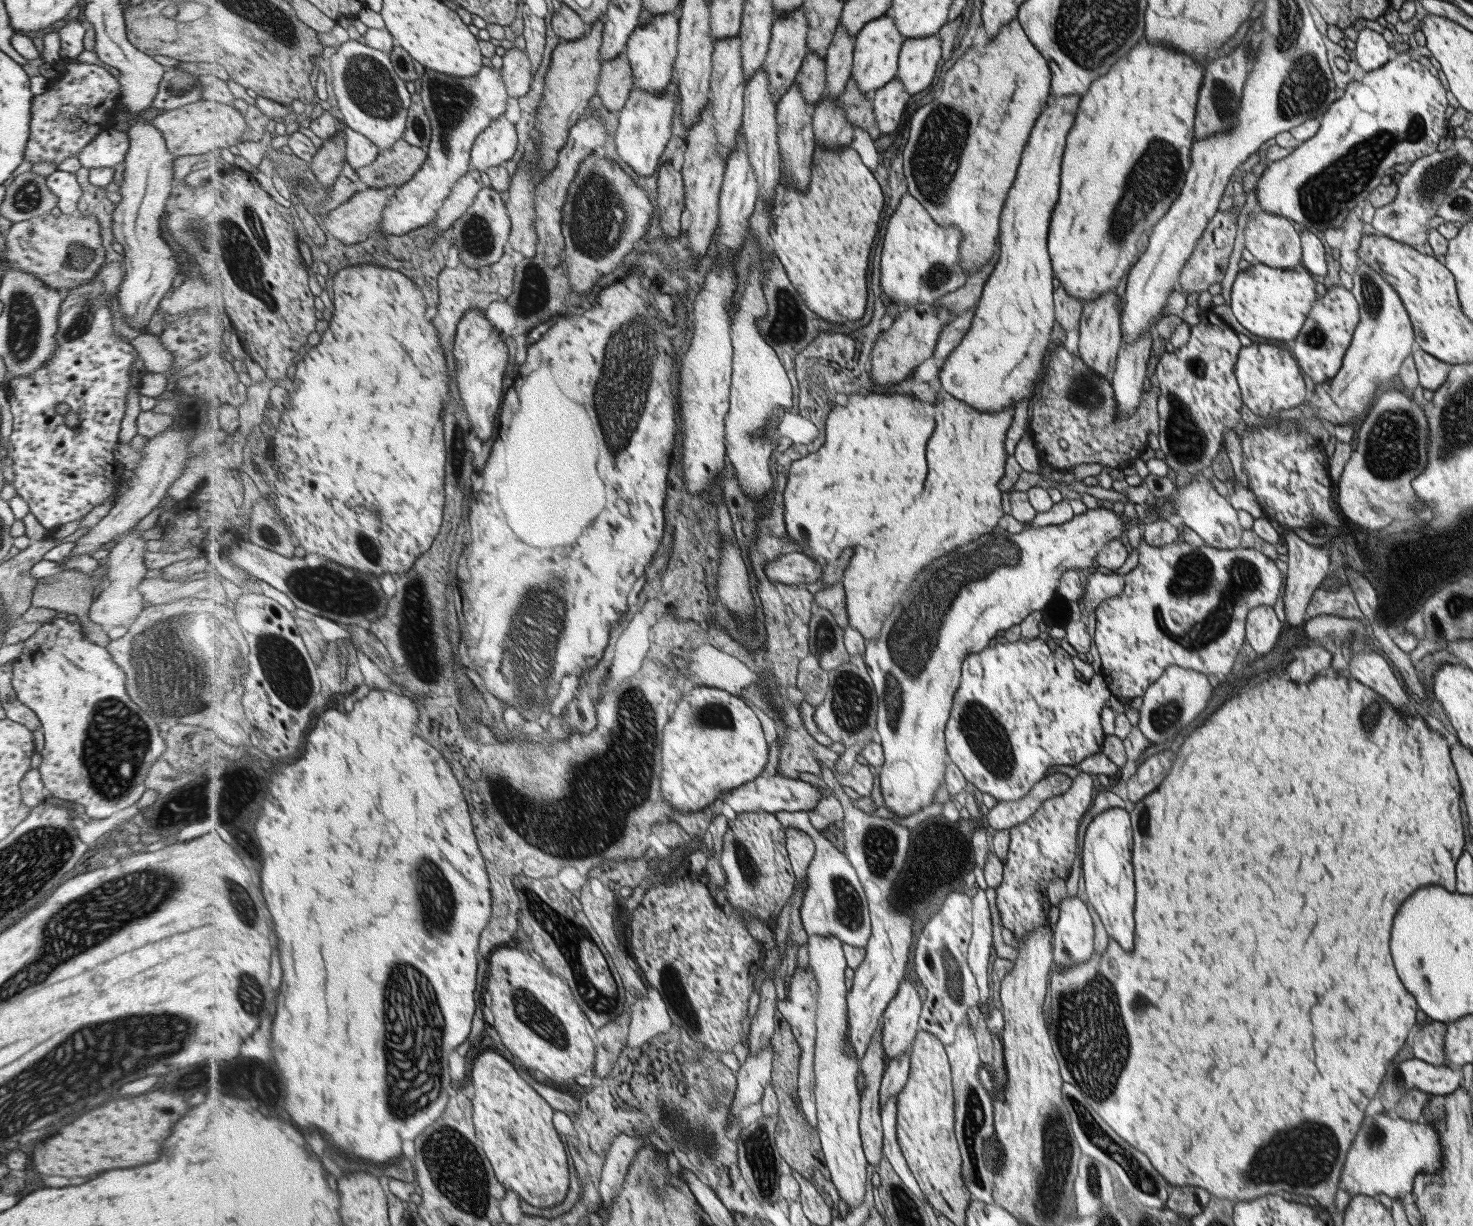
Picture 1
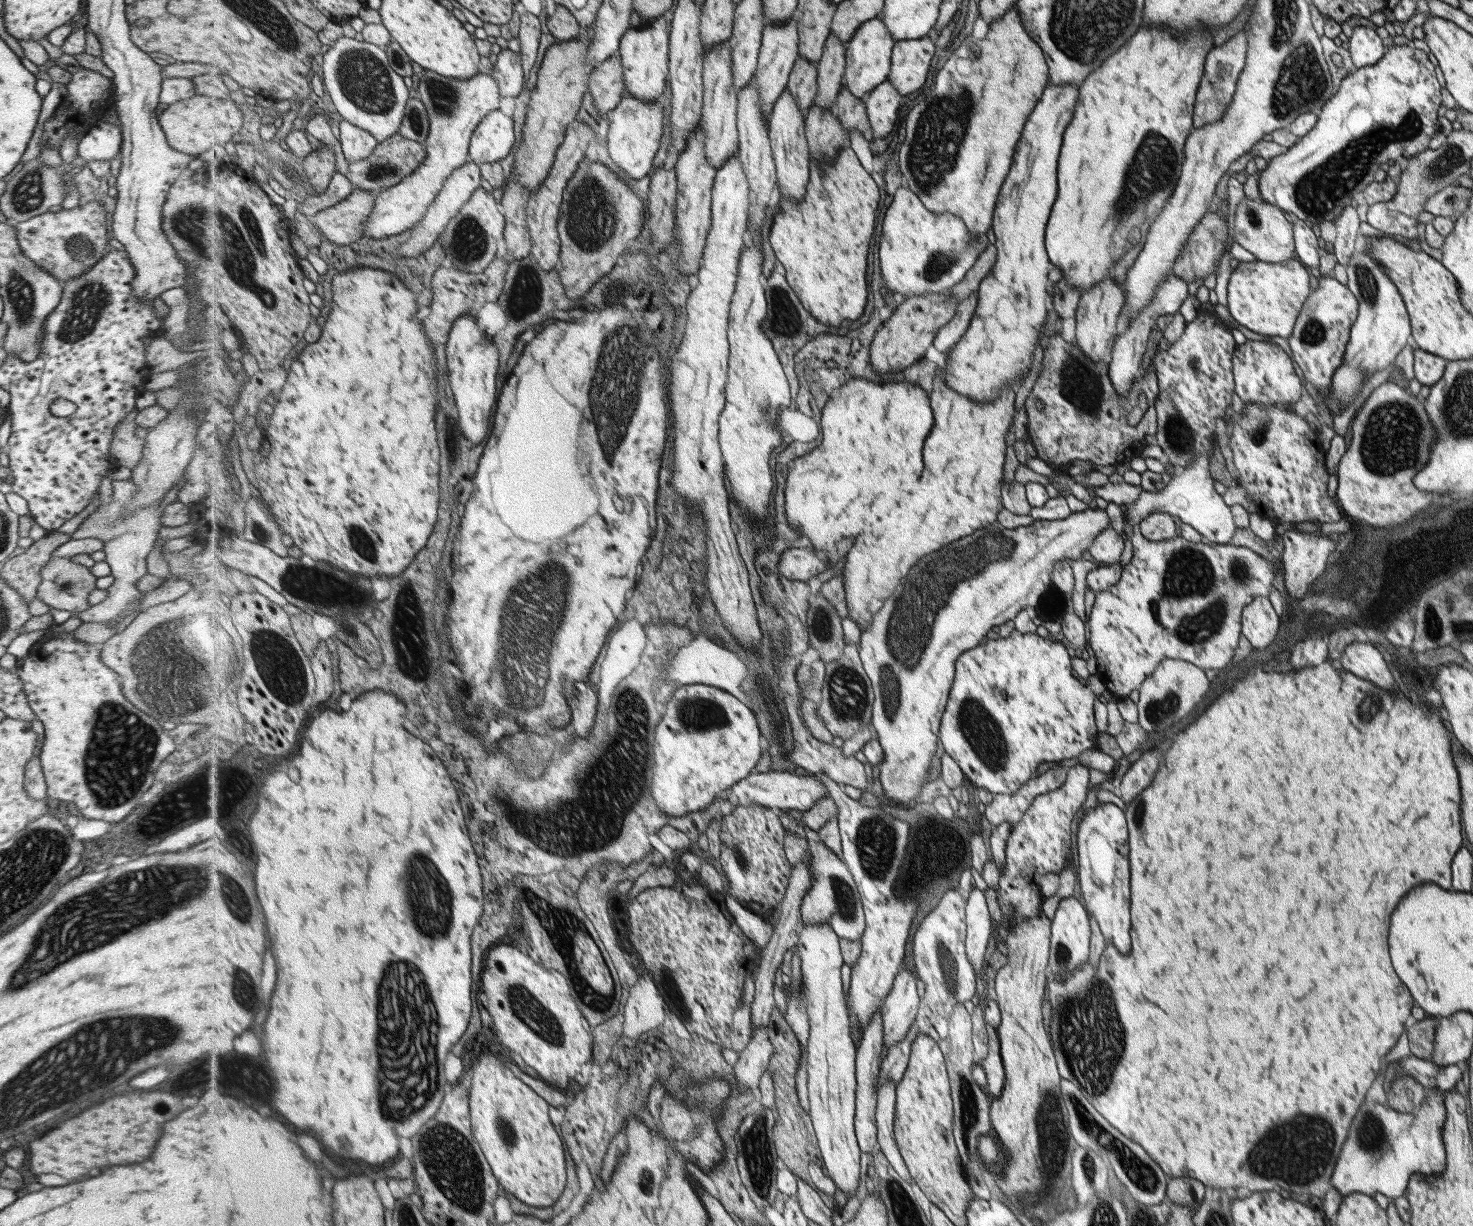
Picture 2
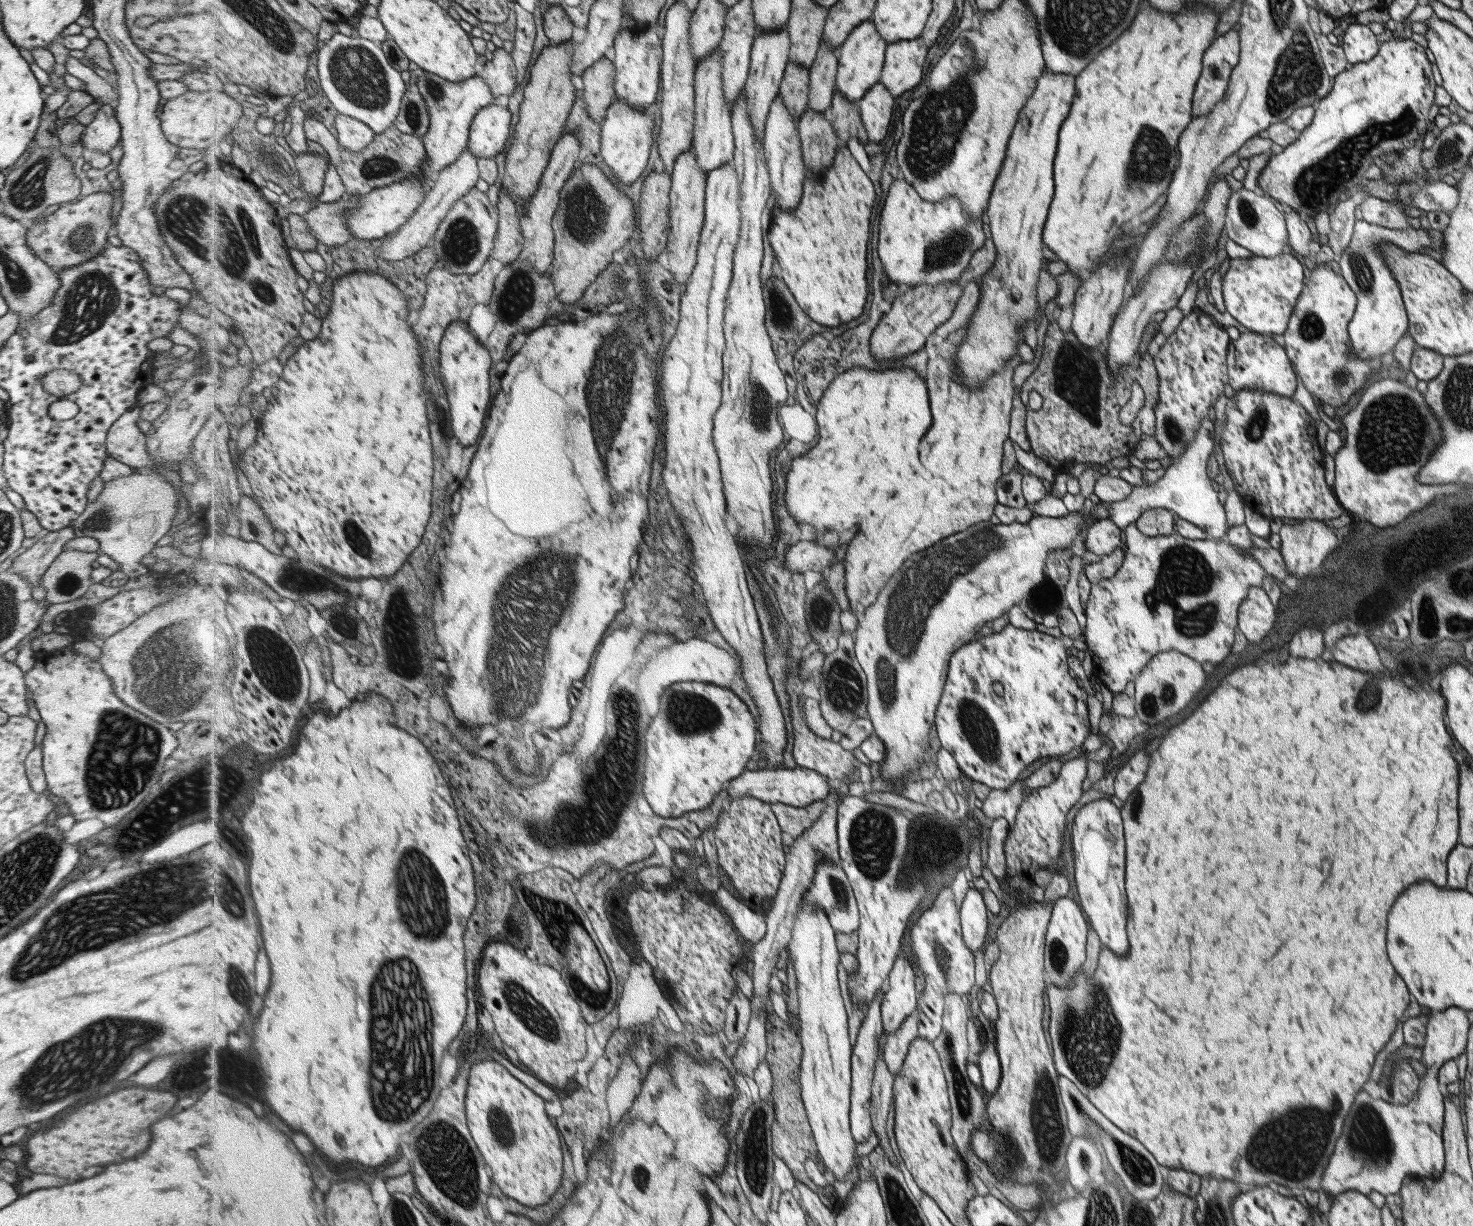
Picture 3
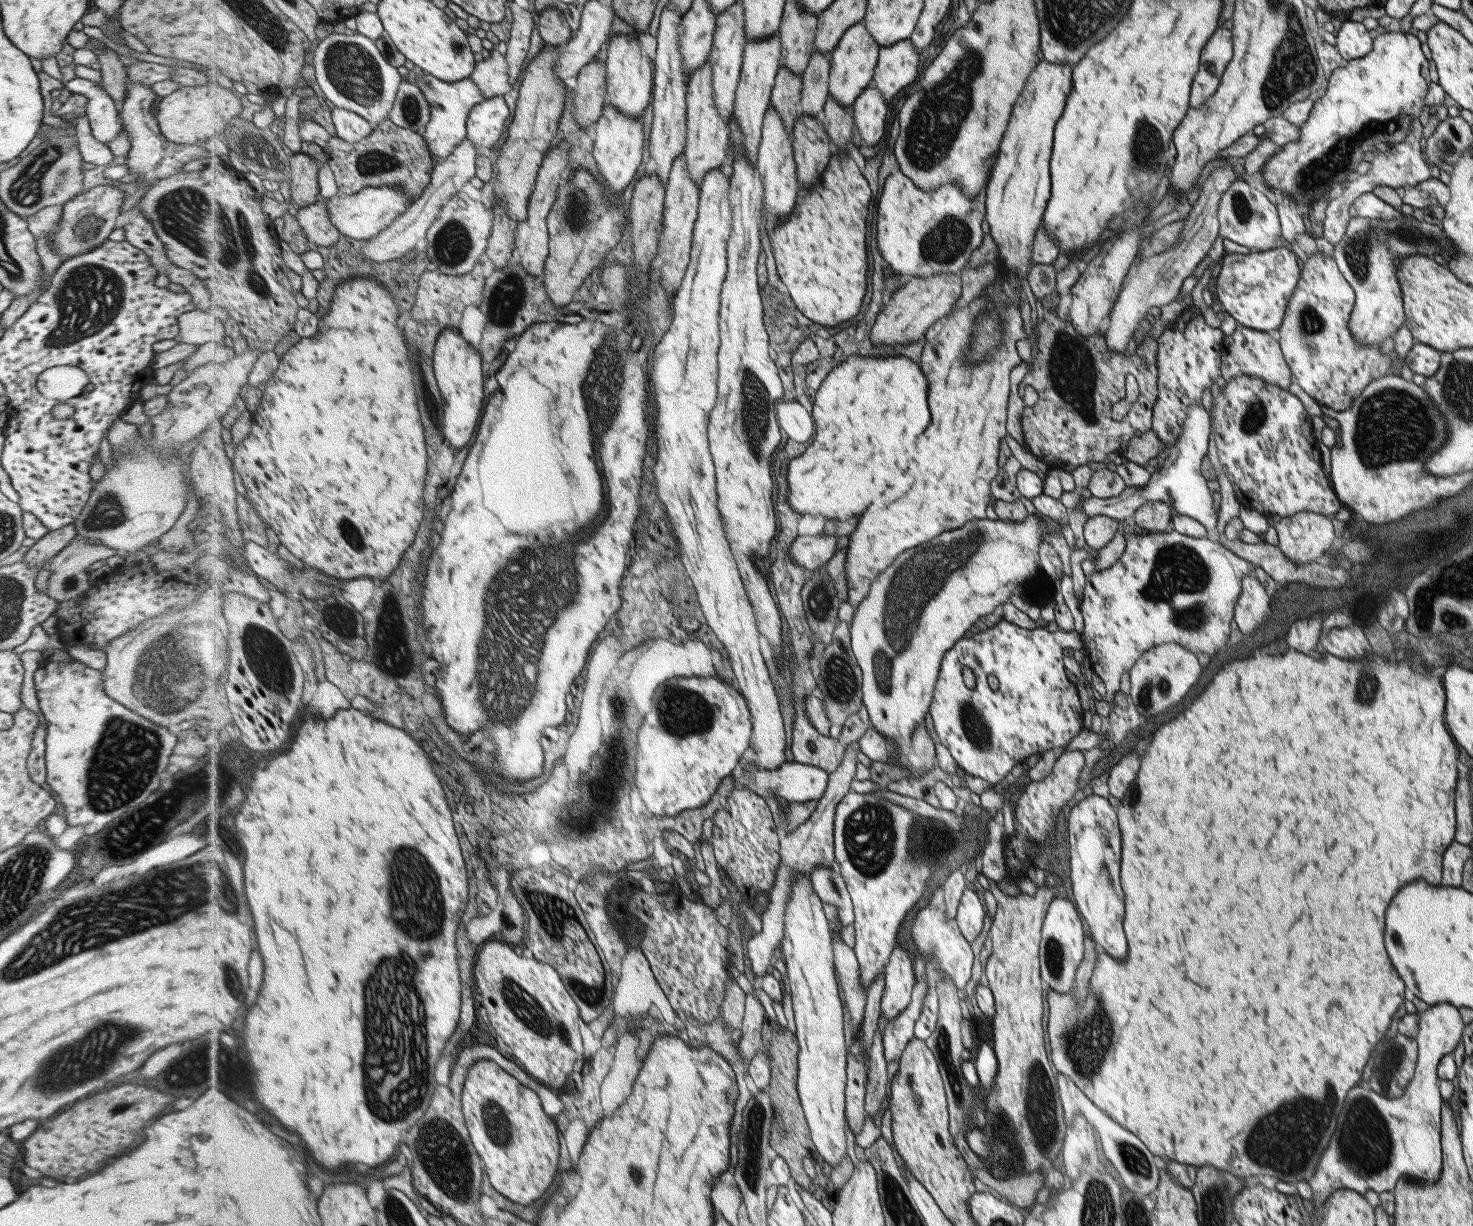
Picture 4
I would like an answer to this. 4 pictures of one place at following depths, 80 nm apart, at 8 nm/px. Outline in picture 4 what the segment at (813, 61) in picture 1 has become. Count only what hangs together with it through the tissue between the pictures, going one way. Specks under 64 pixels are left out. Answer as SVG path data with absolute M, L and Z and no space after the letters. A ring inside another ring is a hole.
M782 67L777 73L771 108L781 113L790 132L793 132L797 119L804 112L801 108L802 92L804 92L804 76Z

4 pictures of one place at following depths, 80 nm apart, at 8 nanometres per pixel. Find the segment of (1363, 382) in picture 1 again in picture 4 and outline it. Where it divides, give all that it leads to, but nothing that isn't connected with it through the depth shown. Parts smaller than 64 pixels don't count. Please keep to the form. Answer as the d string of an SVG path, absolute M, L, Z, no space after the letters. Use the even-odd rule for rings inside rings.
M1399 214L1399 218L1391 219L1391 221L1362 218L1361 216L1349 218L1345 235L1340 242L1333 246L1331 258L1335 260L1336 267L1339 268L1340 273L1348 281L1354 292L1354 305L1349 315L1347 329L1349 329L1349 333L1355 339L1355 342L1357 344L1376 344L1376 346L1380 346L1387 338L1392 338L1395 331L1403 325L1405 318L1403 295L1395 274L1401 258L1408 255L1421 255L1431 258L1437 255L1446 260L1453 260L1453 256L1456 254L1455 246L1445 237L1442 228L1427 223L1425 220L1419 222L1412 216L1403 214Z

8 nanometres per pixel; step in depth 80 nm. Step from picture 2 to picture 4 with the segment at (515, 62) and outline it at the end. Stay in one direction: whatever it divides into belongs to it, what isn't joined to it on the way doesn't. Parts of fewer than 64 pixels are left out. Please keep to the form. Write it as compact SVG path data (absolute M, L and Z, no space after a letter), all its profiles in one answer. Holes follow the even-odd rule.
M493 48L488 59L477 63L477 70L471 76L486 98L503 96L513 90L509 76L509 63L506 56Z

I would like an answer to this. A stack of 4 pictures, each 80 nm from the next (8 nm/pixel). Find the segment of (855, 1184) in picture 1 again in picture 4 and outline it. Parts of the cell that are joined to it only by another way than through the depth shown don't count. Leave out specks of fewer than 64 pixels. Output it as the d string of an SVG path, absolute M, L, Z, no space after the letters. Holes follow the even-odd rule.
M800 874L793 885L786 914L786 935L781 950L787 966L788 985L793 1000L797 1038L800 1040L800 1073L798 1090L804 1113L810 1124L812 1139L821 1158L830 1166L839 1166L847 1156L848 1088L847 1038L845 1038L845 1010L837 984L836 952L833 949L834 930L823 912L823 902L815 894L809 874Z

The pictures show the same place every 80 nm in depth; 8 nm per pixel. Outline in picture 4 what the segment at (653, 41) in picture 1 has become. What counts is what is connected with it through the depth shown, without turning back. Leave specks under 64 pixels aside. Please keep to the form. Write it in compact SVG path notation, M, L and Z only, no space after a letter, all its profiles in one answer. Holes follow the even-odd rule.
M635 34L614 35L608 44L608 105L617 107L623 114L639 117L654 97L655 62L643 51Z

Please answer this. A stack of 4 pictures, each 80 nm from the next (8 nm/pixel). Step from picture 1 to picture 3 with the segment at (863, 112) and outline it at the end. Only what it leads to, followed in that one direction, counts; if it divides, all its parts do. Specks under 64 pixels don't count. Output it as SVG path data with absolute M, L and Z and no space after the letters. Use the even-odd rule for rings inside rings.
M836 91L828 114L844 144L853 137L859 138L863 144L870 141L860 106L857 102L849 100L845 94Z

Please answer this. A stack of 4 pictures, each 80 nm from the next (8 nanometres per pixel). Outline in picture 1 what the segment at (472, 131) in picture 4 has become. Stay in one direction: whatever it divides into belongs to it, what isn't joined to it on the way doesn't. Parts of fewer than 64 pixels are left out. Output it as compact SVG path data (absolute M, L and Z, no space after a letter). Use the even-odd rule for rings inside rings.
M505 116L496 118L475 141L470 155L470 164L480 171L501 166L517 152L517 128Z

